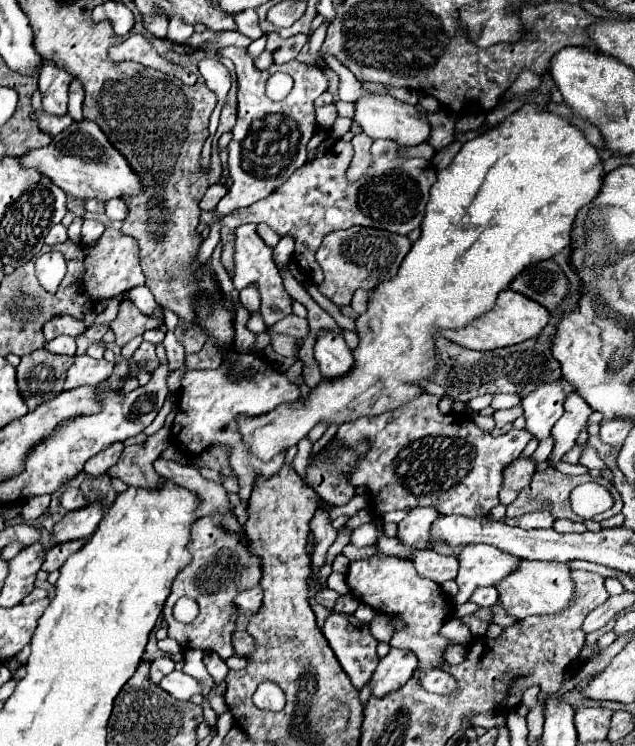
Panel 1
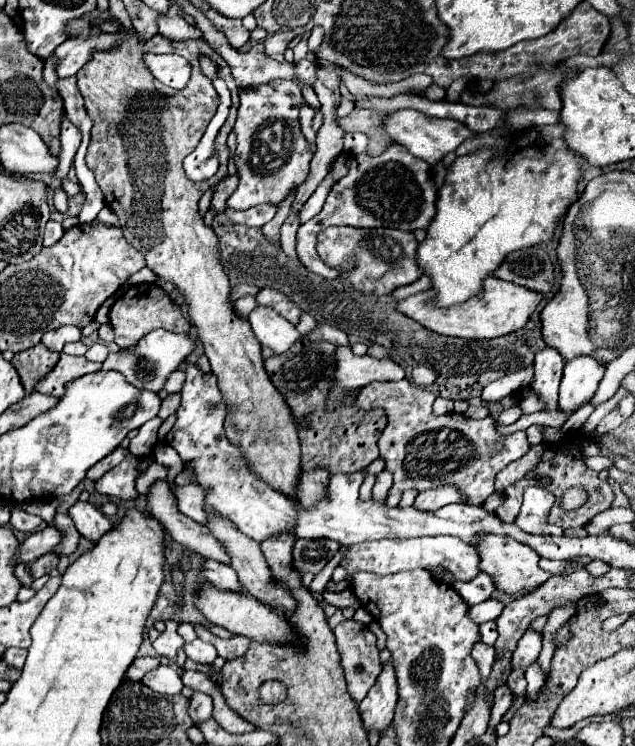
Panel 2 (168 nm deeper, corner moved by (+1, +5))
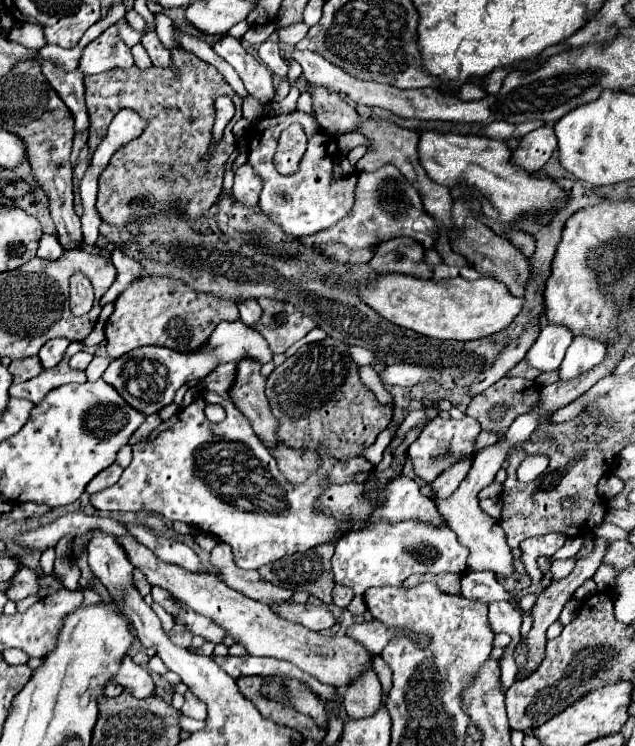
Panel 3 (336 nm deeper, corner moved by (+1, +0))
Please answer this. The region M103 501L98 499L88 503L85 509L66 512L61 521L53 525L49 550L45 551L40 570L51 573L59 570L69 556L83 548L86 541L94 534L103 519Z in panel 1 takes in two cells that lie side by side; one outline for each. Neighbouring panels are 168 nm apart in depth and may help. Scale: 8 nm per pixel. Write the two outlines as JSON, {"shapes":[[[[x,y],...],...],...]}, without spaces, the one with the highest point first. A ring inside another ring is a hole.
{"shapes":[[[[98,499],[88,503],[85,509],[66,512],[62,515],[61,521],[53,525],[49,546],[90,539],[103,519],[105,510],[102,509],[102,504],[102,499]]],[[[76,540],[50,547],[49,550],[45,551],[46,557],[44,558],[43,565],[40,570],[44,570],[48,573],[59,570],[65,561],[67,561],[69,556],[83,548],[86,541],[87,540]]]]}

